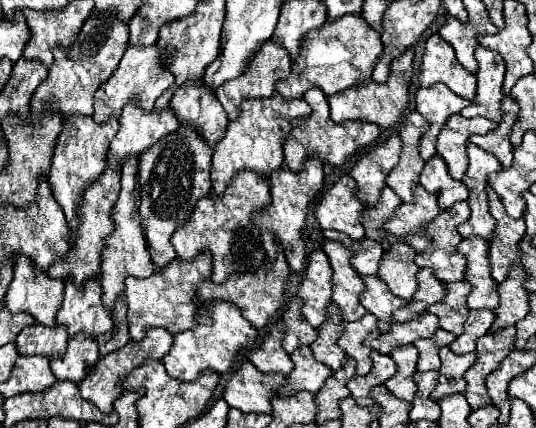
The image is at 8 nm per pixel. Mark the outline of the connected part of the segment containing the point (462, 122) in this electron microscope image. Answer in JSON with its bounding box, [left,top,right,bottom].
[437,114,497,180]

